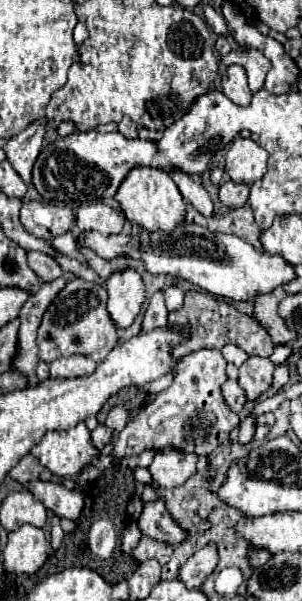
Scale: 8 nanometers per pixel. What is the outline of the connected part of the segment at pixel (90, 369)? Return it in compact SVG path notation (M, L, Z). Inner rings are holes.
M81 354L69 358L57 358L55 362L51 362L51 378L81 378L93 374L95 368L97 362Z

